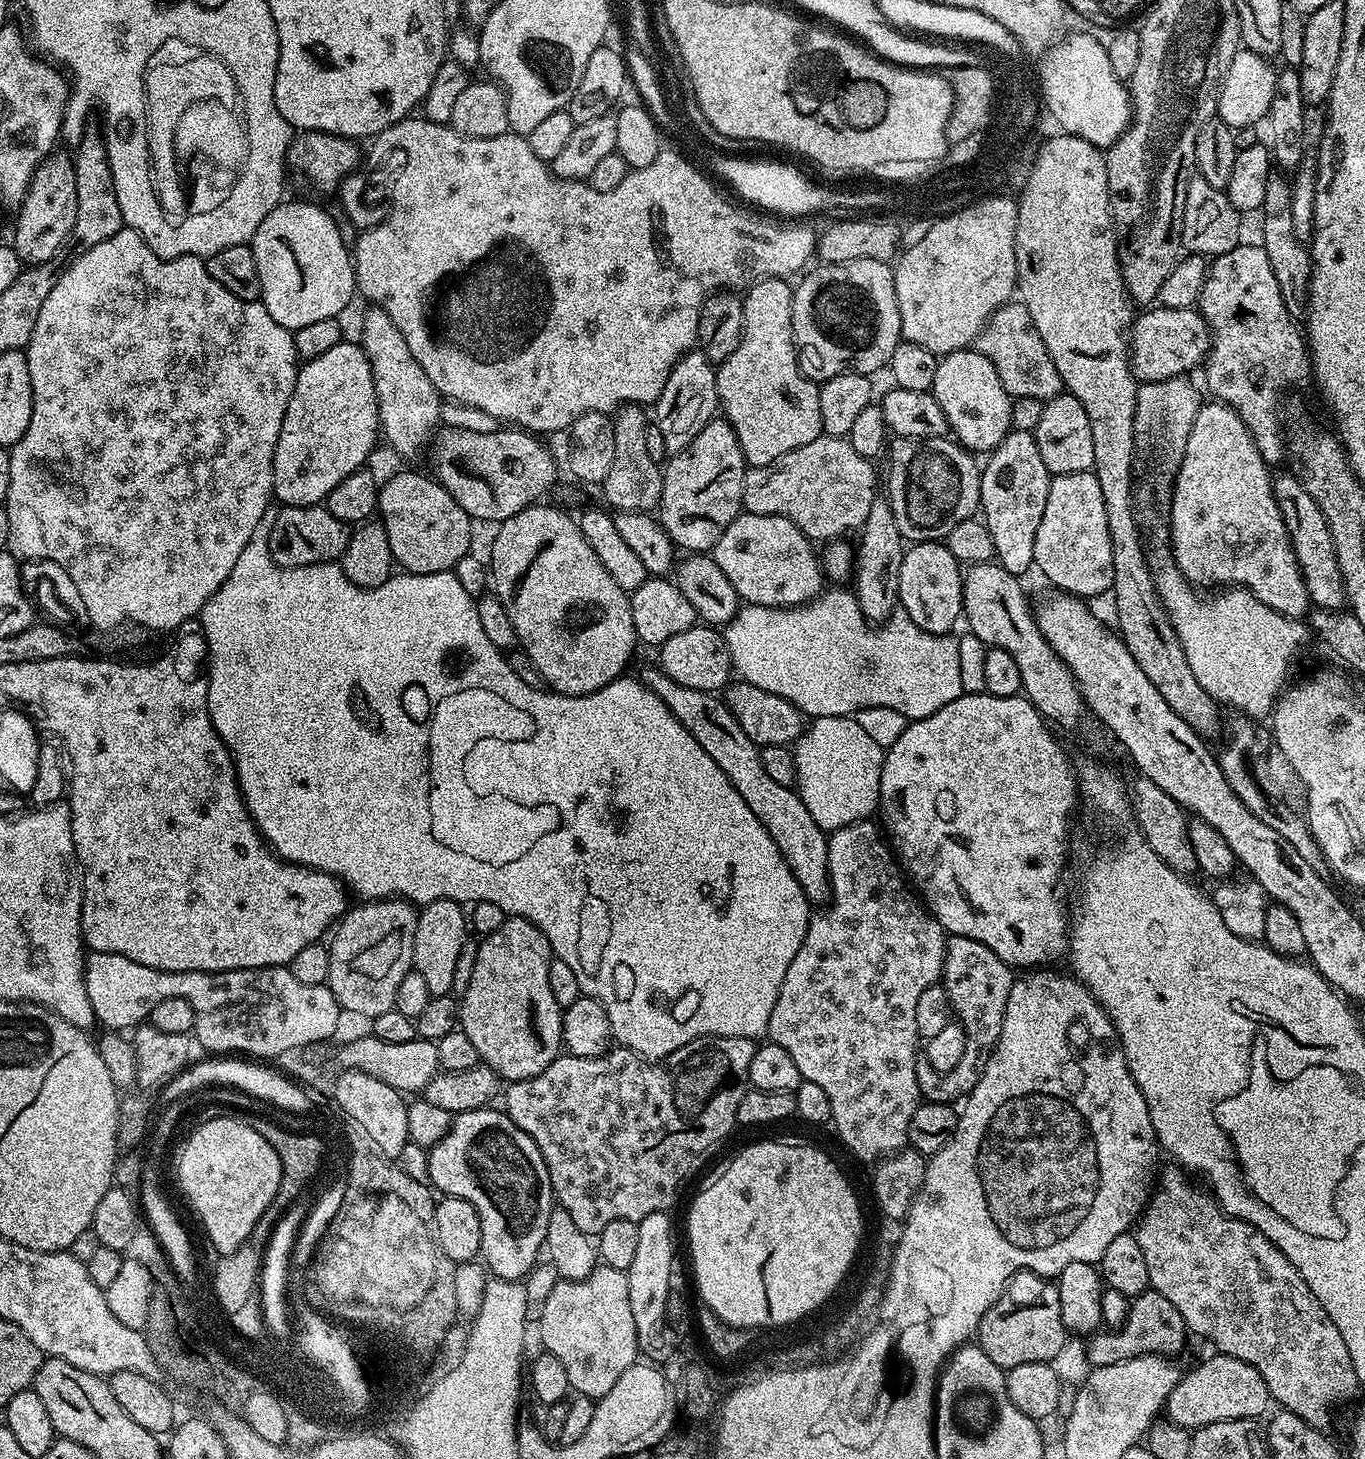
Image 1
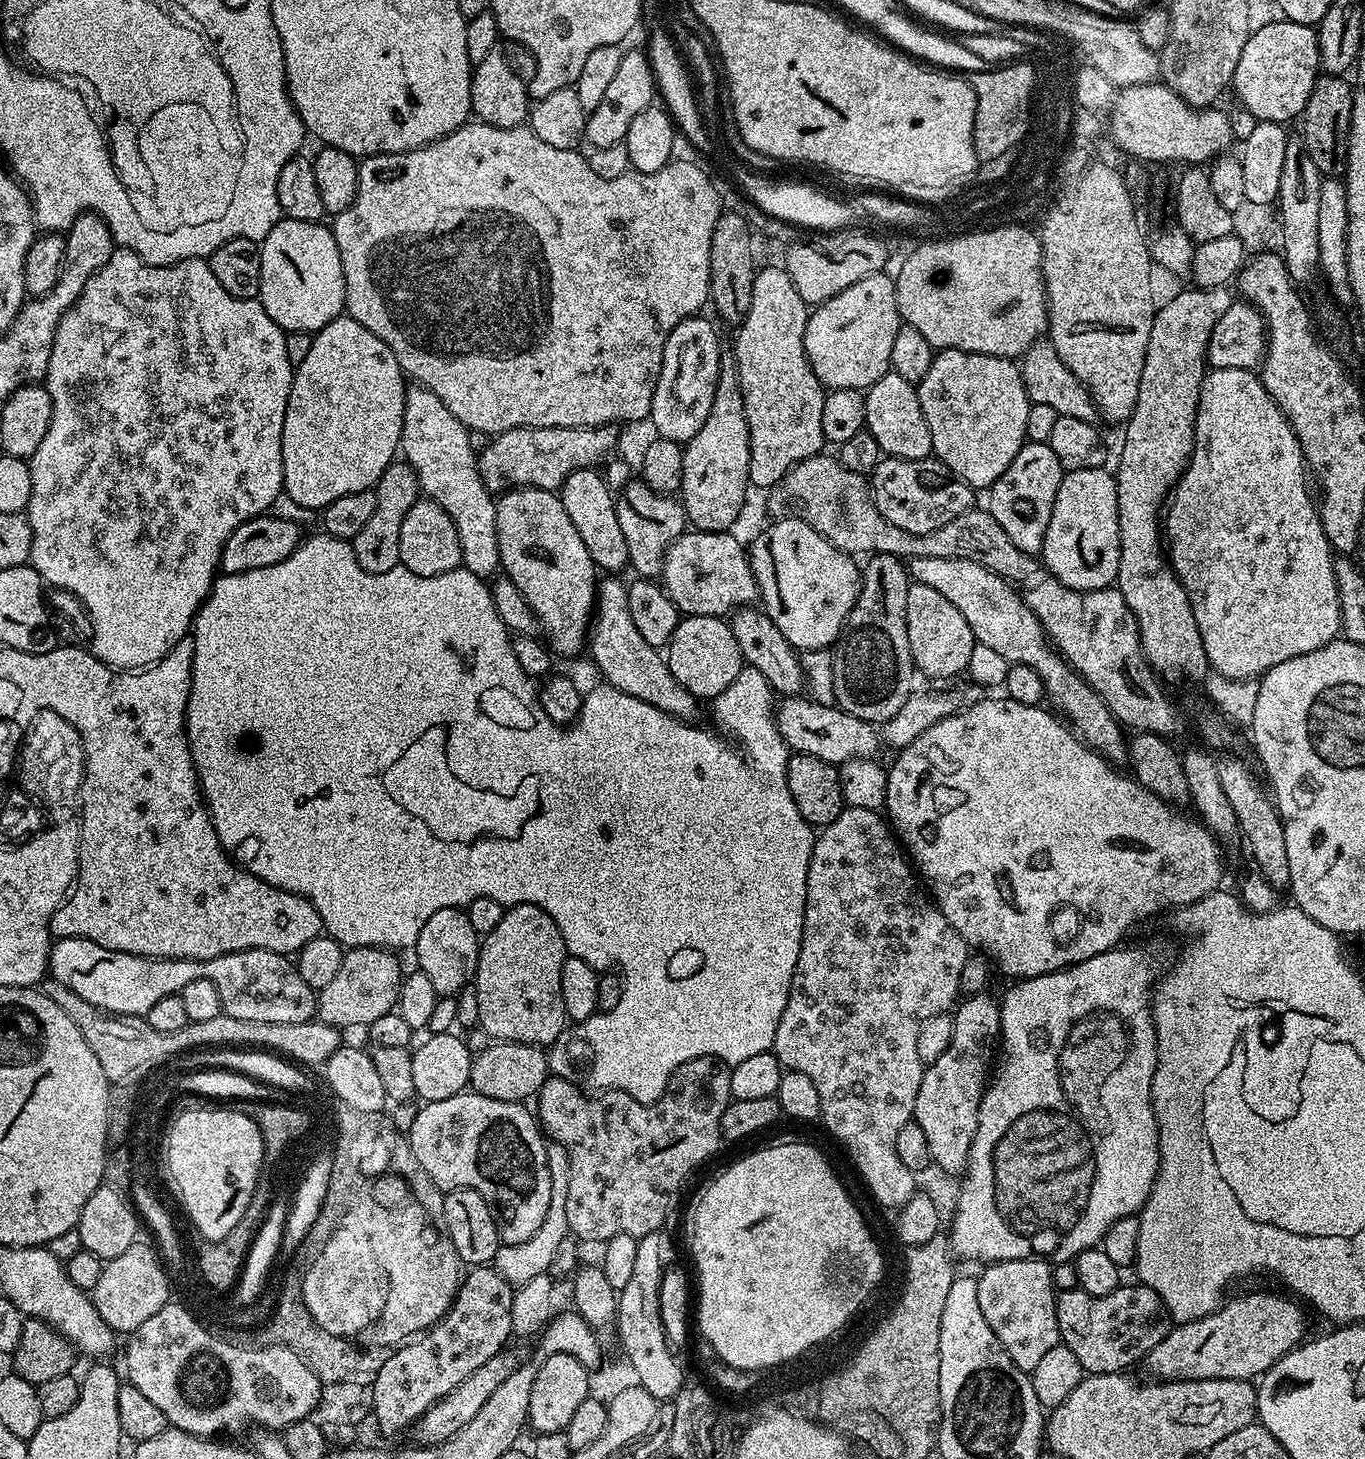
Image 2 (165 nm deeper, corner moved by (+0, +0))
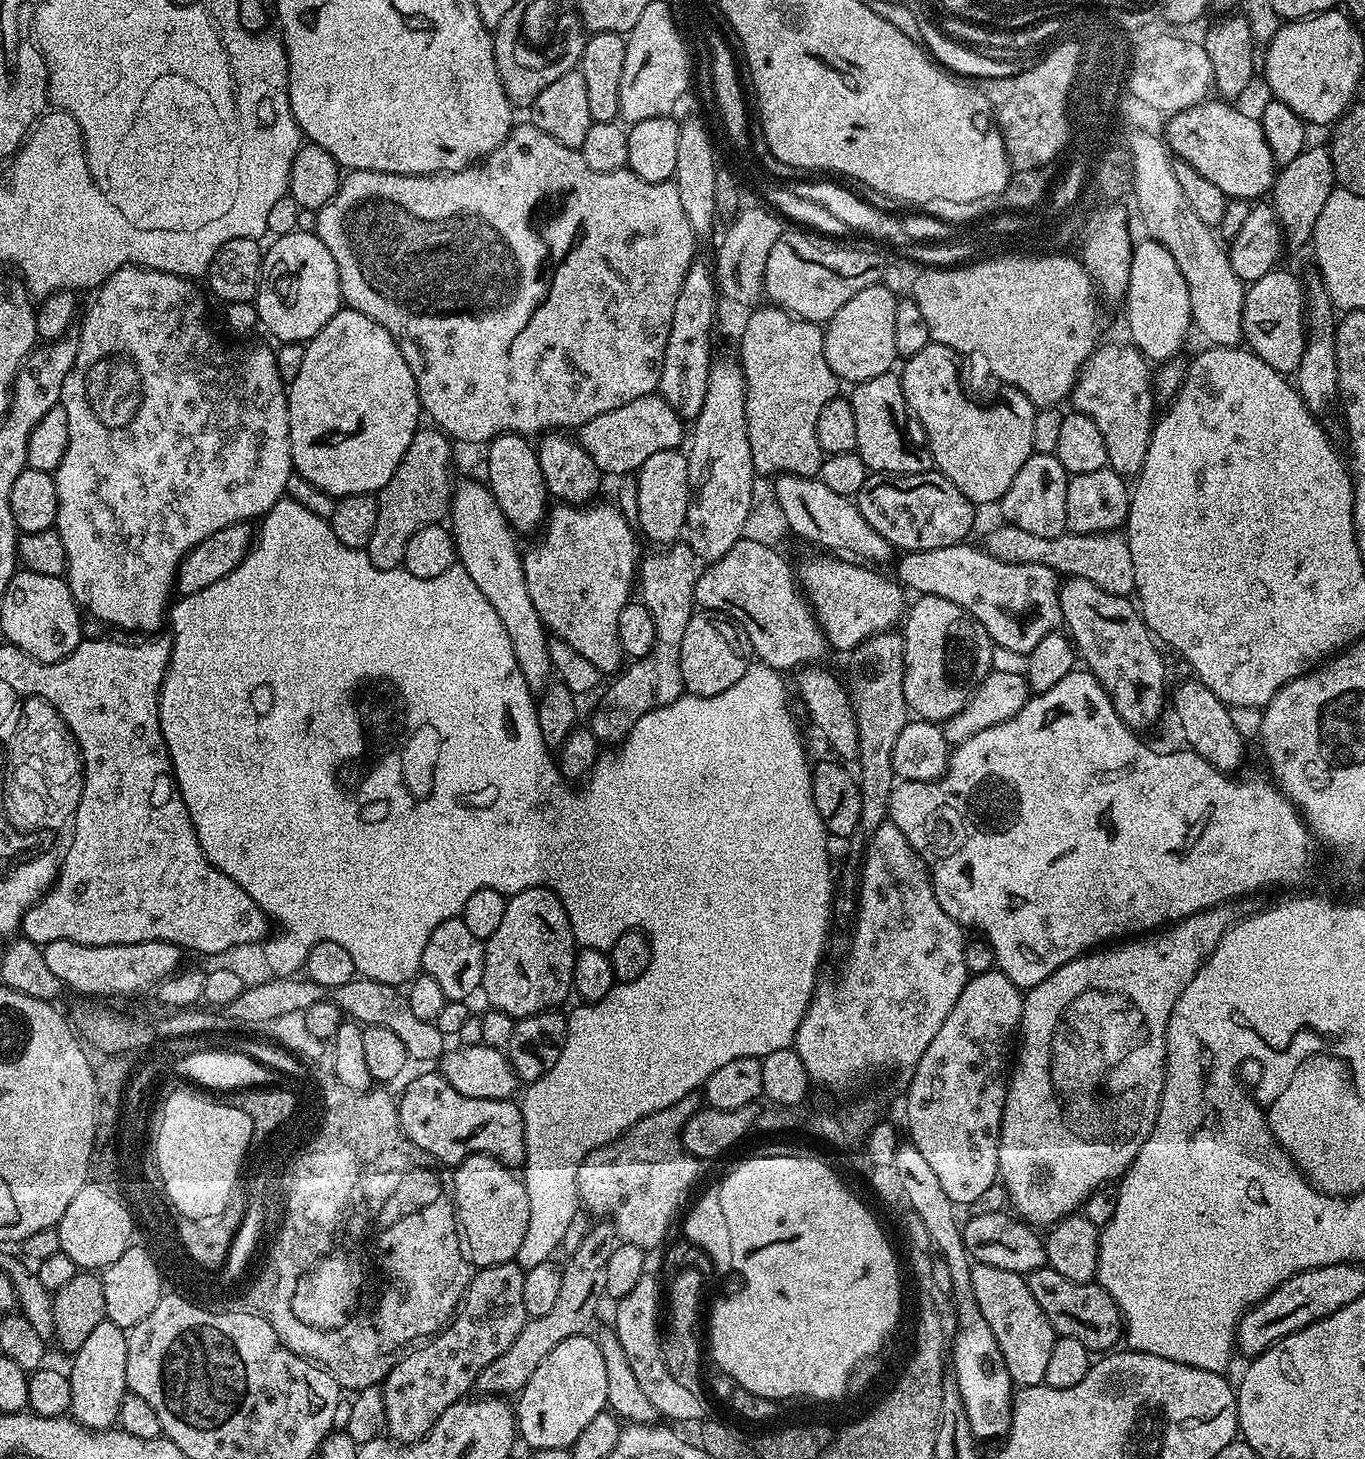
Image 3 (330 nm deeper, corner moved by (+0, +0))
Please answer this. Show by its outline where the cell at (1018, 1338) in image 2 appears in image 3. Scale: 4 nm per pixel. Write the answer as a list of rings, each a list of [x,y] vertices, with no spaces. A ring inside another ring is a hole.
[[[973,1263],[970,1282],[972,1297],[976,1299],[978,1310],[982,1310],[982,1318],[986,1318],[998,1342],[998,1350],[1002,1350],[1004,1365],[1013,1385],[1029,1388],[1043,1384],[1046,1366],[1050,1363],[1050,1350],[1054,1350],[1054,1342],[1058,1337],[1046,1314],[1042,1314],[1042,1306],[1034,1302],[1027,1279],[1018,1272]]]

